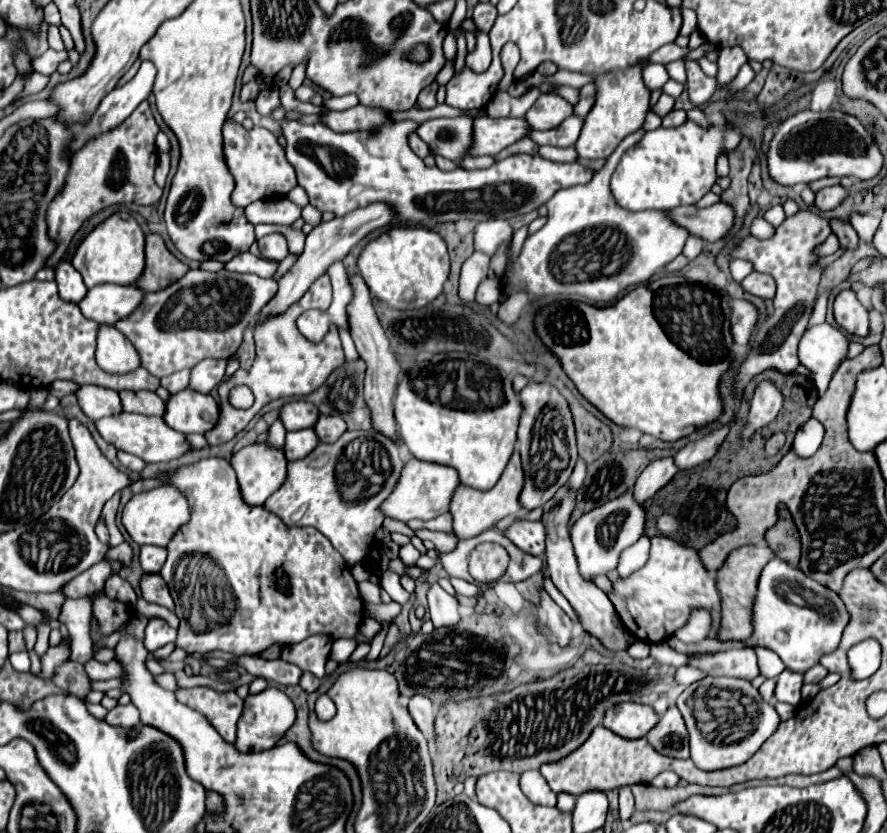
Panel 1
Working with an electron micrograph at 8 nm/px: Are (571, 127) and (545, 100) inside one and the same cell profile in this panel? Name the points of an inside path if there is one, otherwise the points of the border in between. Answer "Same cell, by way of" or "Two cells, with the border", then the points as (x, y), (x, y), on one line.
Two cells, with the border (530, 130), (547, 131), (555, 129), (556, 127), (558, 127), (558, 125), (561, 125), (566, 119), (568, 119), (568, 117), (571, 117), (573, 114)

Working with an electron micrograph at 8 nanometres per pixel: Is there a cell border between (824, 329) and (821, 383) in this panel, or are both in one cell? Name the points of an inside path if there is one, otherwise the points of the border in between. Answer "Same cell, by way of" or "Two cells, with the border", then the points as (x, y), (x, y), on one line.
Same cell, by way of (828, 356)

